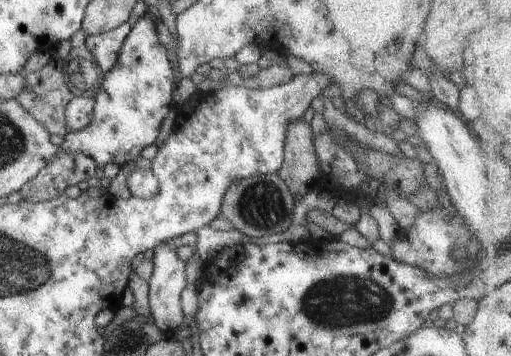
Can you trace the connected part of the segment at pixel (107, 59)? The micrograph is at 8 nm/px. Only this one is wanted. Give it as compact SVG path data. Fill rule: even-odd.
M125 22L109 32L88 35L86 38L86 44L93 54L94 61L105 74L117 64L121 47L130 32L131 25Z

